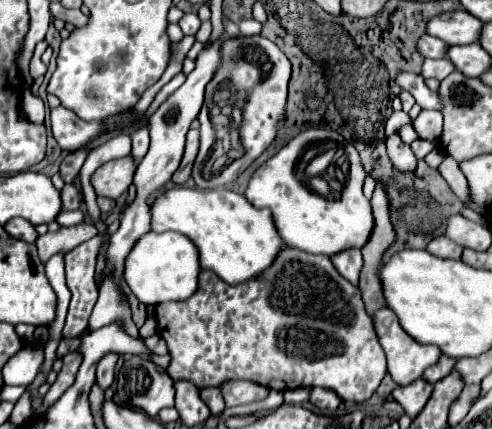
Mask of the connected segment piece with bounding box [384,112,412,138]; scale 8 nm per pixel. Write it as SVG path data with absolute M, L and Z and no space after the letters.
M394 112L394 114L386 120L386 126L384 126L386 138L392 136L394 132L400 132L400 128L406 126L406 124L412 124L412 118L410 118L406 112Z

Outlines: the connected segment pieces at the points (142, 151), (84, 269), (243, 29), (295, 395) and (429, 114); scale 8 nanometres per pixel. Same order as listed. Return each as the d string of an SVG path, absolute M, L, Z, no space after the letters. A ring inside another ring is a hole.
M140 128L130 136L132 136L132 156L136 160L142 160L148 152L148 128Z
M118 222L110 224L108 226L108 234L106 236L94 236L92 240L76 246L72 252L68 252L64 256L64 264L66 264L66 284L72 292L72 300L70 300L70 310L68 310L68 316L66 316L66 324L64 324L64 330L62 330L62 338L78 338L86 326L88 326L88 318L90 318L90 312L96 304L96 298L98 298L98 288L96 284L92 282L94 278L94 272L96 272L96 260L98 260L98 252L102 248L102 242L104 238L110 240L110 236L118 230Z
M254 19L243 20L240 23L240 32L244 36L259 35L262 29L262 24Z
M296 388L296 390L286 390L284 392L284 402L286 404L300 404L308 400L308 392L310 388Z
M422 110L420 116L414 120L414 130L418 132L418 136L430 142L438 142L440 126L442 126L442 116L438 110Z

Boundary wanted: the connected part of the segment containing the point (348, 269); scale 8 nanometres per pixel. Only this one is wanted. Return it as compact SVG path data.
M352 250L352 252L342 252L340 256L334 256L332 258L336 270L340 272L342 278L346 278L350 284L358 286L360 282L360 272L362 272L362 254Z

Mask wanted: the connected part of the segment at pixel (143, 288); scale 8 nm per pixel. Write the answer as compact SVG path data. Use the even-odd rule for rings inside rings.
M150 232L148 236L140 238L132 254L128 254L124 266L124 280L142 304L154 306L166 300L174 302L188 300L196 292L200 270L202 270L200 254L192 244L192 240L188 240L178 232L164 232L164 234Z

